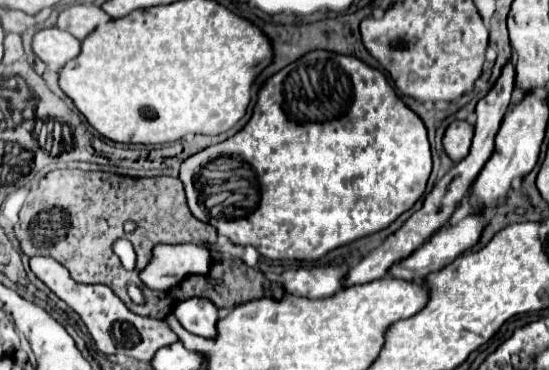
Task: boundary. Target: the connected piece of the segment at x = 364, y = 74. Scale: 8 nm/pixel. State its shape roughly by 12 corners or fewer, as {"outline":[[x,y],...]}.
{"outline":[[311,51],[181,163],[187,205],[315,261],[423,195],[423,121]]}

